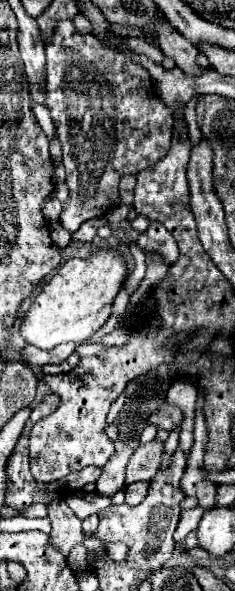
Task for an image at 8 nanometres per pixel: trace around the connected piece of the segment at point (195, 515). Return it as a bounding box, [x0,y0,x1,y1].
[174,506,204,542]

